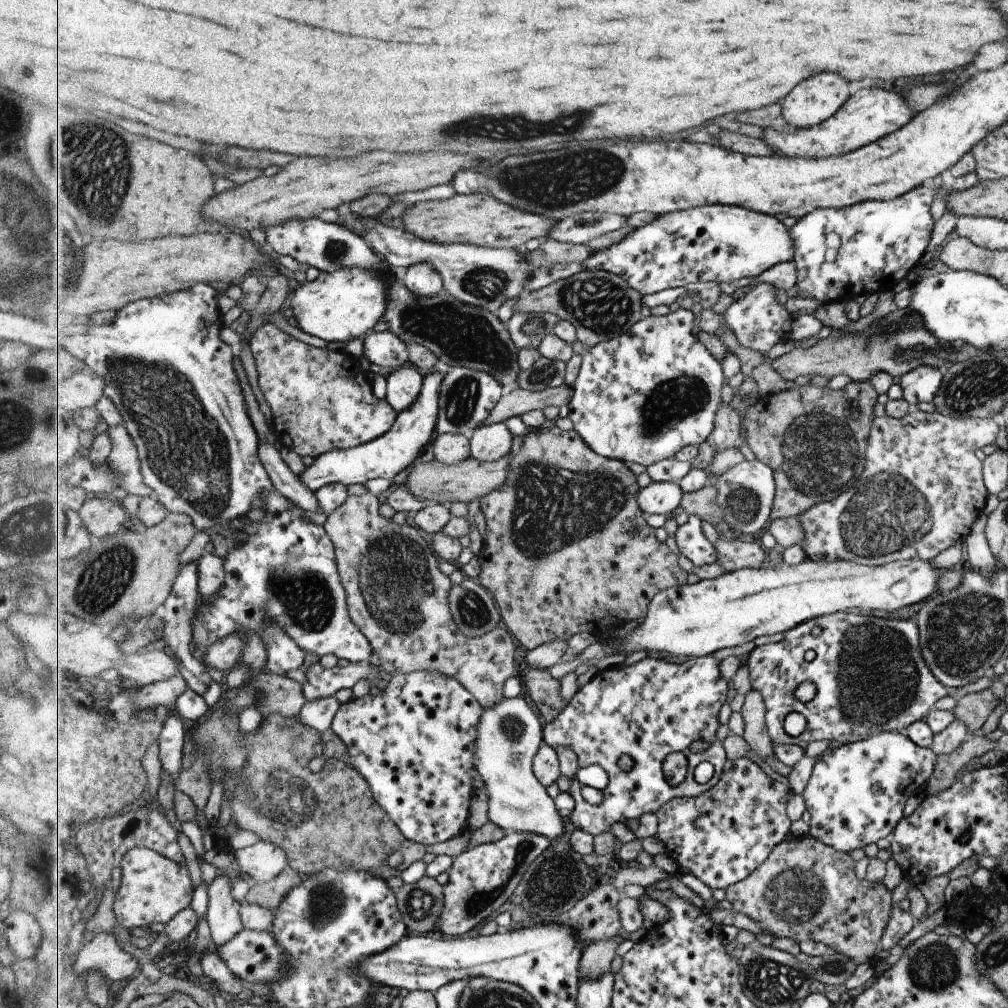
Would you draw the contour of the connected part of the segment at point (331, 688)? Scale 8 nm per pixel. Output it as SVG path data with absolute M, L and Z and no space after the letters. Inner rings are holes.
M370 661L351 663L346 666L325 668L321 662L312 664L305 672L306 681L302 684L308 702L327 697L335 697L341 689L351 689L363 679L377 680L381 668Z

